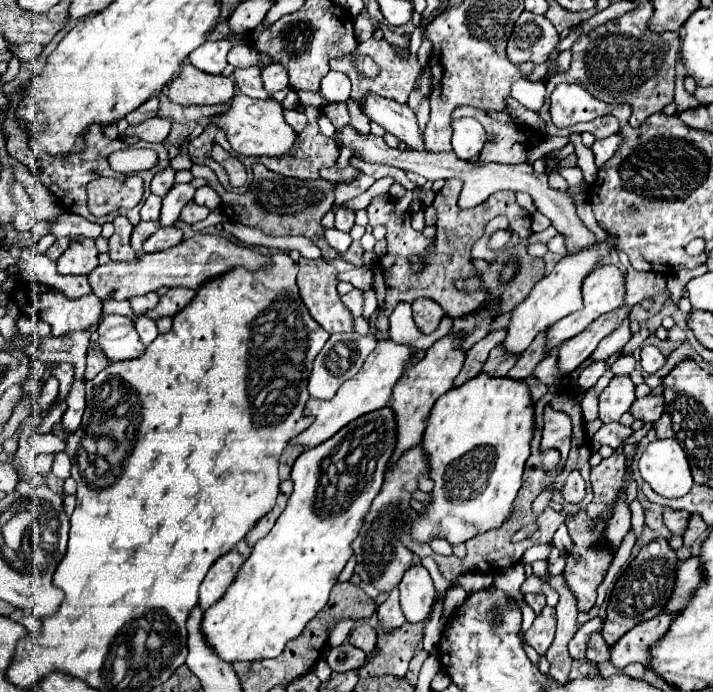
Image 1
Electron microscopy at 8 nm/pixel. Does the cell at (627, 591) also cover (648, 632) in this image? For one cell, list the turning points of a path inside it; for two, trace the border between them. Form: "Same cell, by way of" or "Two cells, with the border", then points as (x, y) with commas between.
Two cells, with the border (611, 647), (620, 638), (623, 638), (626, 632), (632, 631), (632, 628), (635, 628), (639, 623), (651, 620), (654, 616), (659, 616), (663, 613)

